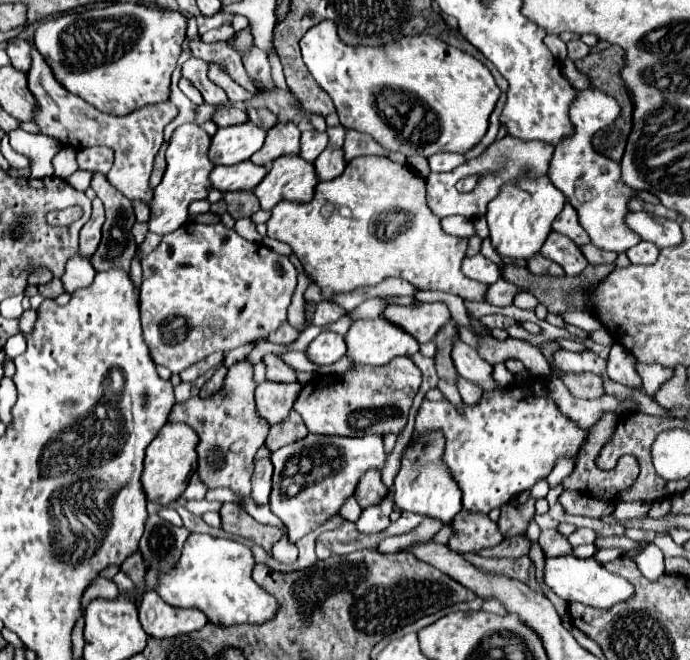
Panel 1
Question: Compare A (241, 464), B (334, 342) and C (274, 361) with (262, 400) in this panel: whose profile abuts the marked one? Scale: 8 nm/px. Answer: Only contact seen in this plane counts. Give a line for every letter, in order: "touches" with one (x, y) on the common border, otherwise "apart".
A: touches (254, 408)
B: apart
C: touches (280, 382)

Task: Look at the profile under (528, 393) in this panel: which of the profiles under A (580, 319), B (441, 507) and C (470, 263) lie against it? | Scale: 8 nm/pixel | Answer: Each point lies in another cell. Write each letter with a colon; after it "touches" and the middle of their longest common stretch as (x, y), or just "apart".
A: apart
B: touches (445, 461)
C: apart

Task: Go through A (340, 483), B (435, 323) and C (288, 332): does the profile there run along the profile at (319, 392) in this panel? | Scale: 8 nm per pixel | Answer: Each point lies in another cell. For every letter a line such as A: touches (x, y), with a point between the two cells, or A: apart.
A: touches (345, 435)
B: apart
C: apart

